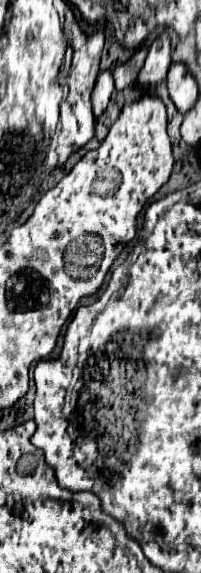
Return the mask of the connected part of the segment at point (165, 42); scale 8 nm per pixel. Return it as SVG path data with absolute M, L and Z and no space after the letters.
M163 32L161 36L153 40L145 66L139 72L137 84L141 88L151 88L151 86L161 84L167 78L169 66L171 66L171 40L169 40L169 34Z

